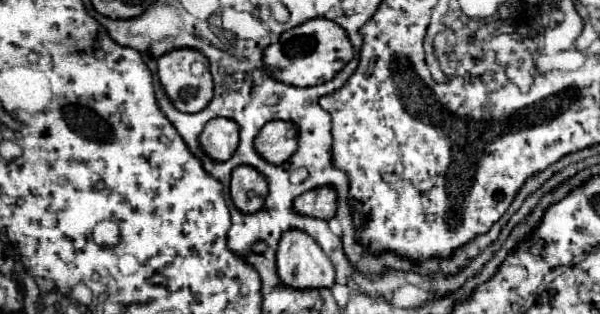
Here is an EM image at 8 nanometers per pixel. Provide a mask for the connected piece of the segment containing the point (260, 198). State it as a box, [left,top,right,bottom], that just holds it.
[229,167,267,213]

